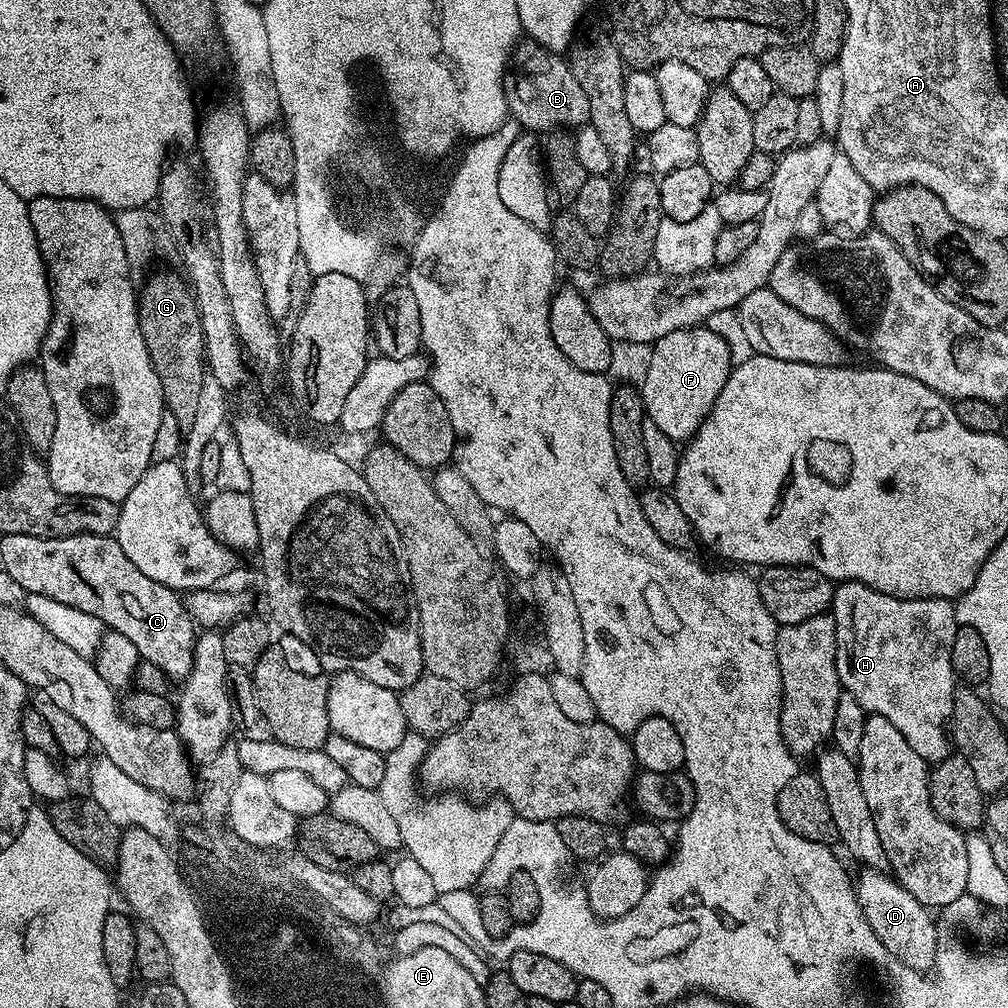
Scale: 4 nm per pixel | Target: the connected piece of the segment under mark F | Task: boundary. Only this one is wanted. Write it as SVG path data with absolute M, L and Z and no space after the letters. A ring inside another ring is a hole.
M697 326L694 328L683 328L682 330L674 330L674 334L666 334L666 338L657 340L652 345L653 354L651 355L650 368L646 373L644 383L639 385L640 395L644 398L644 410L647 419L654 422L654 426L658 426L658 430L662 430L662 434L666 434L666 438L670 438L674 442L687 442L691 440L694 433L700 429L700 421L702 414L712 411L714 402L718 398L718 394L722 390L722 386L726 386L728 381L728 373L732 371L734 365L732 363L732 355L726 346L726 342L718 334L714 334L707 326Z

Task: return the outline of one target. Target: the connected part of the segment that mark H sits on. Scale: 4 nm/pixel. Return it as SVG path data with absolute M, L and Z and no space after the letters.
M845 580L835 585L830 615L836 624L836 669L838 670L841 689L847 695L853 696L863 706L865 713L888 719L902 733L902 738L906 738L906 742L910 742L911 748L918 753L918 758L922 758L932 766L945 760L950 755L950 728L948 723L952 711L952 696L958 687L956 671L952 669L952 647L954 646L954 634L958 627L955 603L951 600L944 600L941 596L922 598L921 600L903 600L902 598L894 598L890 594L882 594L873 588L866 588L853 580Z

